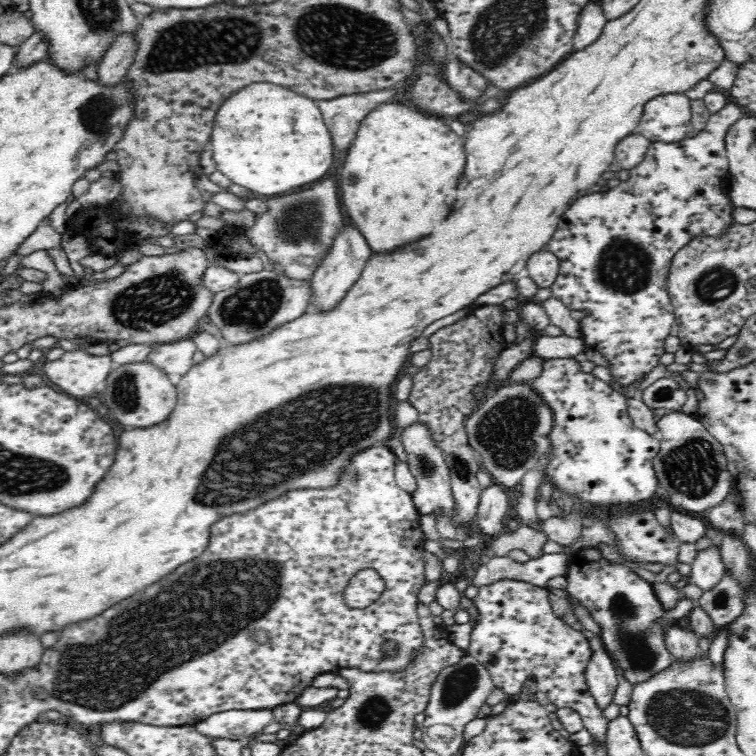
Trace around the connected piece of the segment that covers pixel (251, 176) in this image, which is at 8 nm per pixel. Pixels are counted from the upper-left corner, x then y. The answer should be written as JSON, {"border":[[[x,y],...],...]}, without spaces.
{"border":[[[254,82],[246,88],[236,90],[234,96],[230,96],[218,108],[209,141],[217,170],[226,174],[234,184],[254,194],[266,194],[266,196],[284,194],[290,192],[292,188],[300,188],[304,184],[322,178],[330,170],[334,158],[332,138],[314,100],[294,94],[288,88],[266,84],[266,82],[258,82],[258,84]]]}

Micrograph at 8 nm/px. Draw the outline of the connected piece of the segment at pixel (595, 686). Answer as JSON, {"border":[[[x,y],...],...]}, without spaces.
{"border":[[[605,649],[595,651],[585,671],[588,689],[598,709],[604,711],[614,703],[614,695],[618,686],[616,666]]]}

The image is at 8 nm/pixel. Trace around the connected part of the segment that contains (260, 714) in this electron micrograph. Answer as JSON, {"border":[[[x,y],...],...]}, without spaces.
{"border":[[[226,710],[212,714],[198,723],[197,730],[211,738],[228,738],[245,742],[245,738],[274,721],[273,710]]]}

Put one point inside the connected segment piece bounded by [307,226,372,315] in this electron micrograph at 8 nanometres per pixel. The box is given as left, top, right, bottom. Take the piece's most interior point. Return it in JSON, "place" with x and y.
{"place":[341,269]}

